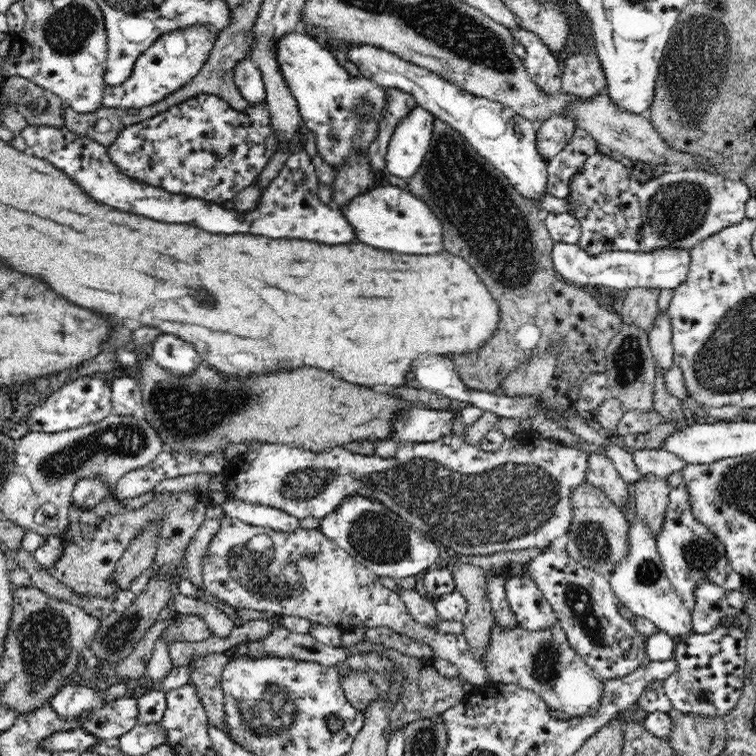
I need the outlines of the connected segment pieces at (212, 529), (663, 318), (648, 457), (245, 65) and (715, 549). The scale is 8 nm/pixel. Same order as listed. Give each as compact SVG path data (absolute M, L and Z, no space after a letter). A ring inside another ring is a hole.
M206 518L185 550L185 559L187 560L186 575L198 589L204 589L202 587L203 556L206 554L210 542L212 542L219 524L220 519Z
M668 311L658 314L648 332L650 350L656 361L656 370L666 372L673 365L673 325Z
M662 448L636 449L631 455L638 472L642 475L667 478L687 465L685 460L680 460L679 456Z
M249 58L236 62L234 74L236 86L249 104L265 102L264 77L261 70Z
M684 482L670 492L661 529L662 532L656 540L664 573L688 610L692 611L695 607L693 590L704 579L720 585L726 591L739 589L744 583L743 577L730 566L724 543L720 542L716 534L694 517Z

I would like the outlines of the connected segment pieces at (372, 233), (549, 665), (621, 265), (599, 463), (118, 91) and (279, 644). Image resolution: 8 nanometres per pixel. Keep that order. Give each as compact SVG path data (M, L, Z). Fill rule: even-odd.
M396 186L375 187L355 196L339 209L355 230L356 242L404 255L436 254L442 250L442 224L422 200Z
M495 622L487 642L485 669L490 681L516 684L535 692L550 709L566 712L571 717L593 715L598 710L603 693L603 683L572 649L559 624L549 626L546 630L531 631L519 625L508 629Z
M554 242L552 261L554 271L556 271L562 280L568 281L568 283L579 286L580 288L585 286L591 286L593 288L605 286L621 291L630 288L648 288L649 290L655 288L655 290L664 291L674 290L686 280L691 257L690 252L683 248L662 248L655 252L625 252L618 250L616 252L604 252L599 256L589 256L578 244Z
M590 453L585 477L588 483L603 490L624 512L632 503L631 486L624 482L613 462L603 453Z
M194 24L188 28L178 28L164 32L150 48L133 64L132 74L126 82L118 86L105 86L103 106L108 108L142 108L160 102L180 86L200 72L210 52L213 50L218 34L205 24Z
M284 626L272 629L263 640L266 655L290 657L320 663L327 667L336 666L352 655L352 651L343 644L333 647L316 640L310 634L300 634Z

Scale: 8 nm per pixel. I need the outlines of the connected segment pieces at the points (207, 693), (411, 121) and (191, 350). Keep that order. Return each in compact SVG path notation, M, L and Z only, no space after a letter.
M224 653L200 655L190 662L189 683L197 690L210 724L228 734L221 676L228 657Z
M420 105L396 126L386 154L386 170L394 176L414 176L422 166L433 135L436 116Z
M163 333L152 343L150 358L174 375L185 375L202 362L194 345L181 340L178 336Z

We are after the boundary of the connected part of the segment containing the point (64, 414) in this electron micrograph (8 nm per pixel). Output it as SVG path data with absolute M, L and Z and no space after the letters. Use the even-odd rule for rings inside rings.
M87 375L68 381L46 402L39 404L27 418L29 430L54 434L72 428L80 428L86 424L102 422L112 412L111 383L105 381L107 376Z

